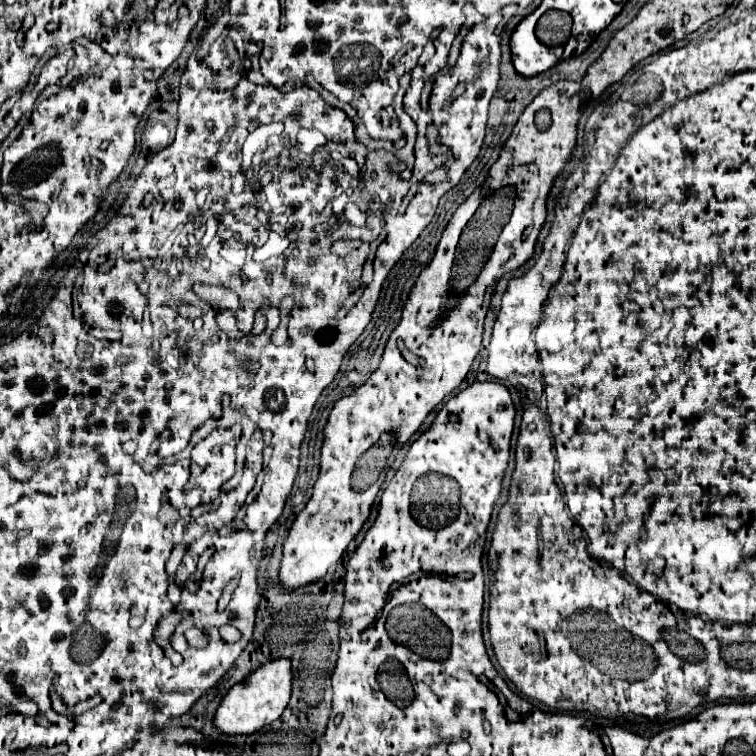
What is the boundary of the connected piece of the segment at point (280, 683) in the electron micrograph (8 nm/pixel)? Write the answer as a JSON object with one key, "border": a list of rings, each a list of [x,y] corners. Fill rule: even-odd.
{"border":[[[276,658],[262,664],[258,670],[248,674],[240,684],[234,684],[218,706],[214,726],[226,734],[252,734],[262,726],[272,724],[280,718],[288,706],[292,694],[292,662],[290,658]]]}

